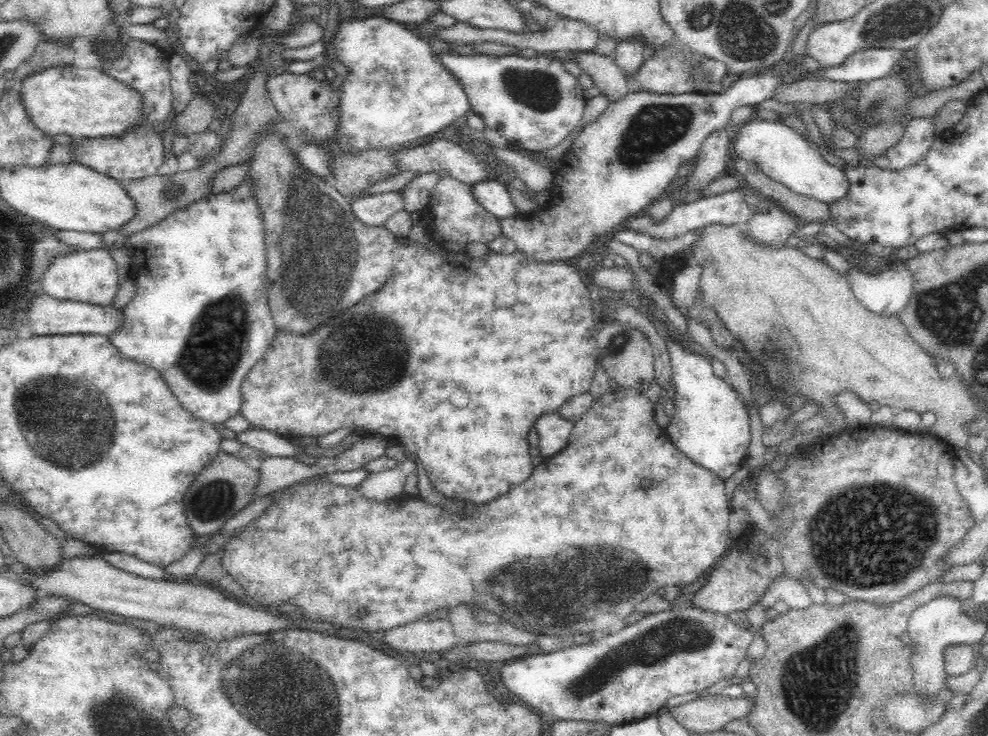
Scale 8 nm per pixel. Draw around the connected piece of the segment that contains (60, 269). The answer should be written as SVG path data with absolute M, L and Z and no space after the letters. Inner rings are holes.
M104 248L79 250L60 258L55 258L43 276L41 288L54 298L90 302L102 306L112 305L120 288L118 266L110 252Z

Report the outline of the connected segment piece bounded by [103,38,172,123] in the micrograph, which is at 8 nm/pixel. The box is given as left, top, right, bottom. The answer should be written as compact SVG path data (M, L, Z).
M132 38L127 43L127 53L124 53L123 57L118 61L103 64L104 71L108 72L112 77L131 83L132 86L143 91L146 100L148 100L148 111L152 111L150 123L162 121L170 113L170 104L172 103L171 75L169 72L169 57L171 54L143 40Z

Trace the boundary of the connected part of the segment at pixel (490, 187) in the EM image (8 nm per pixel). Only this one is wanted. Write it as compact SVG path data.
M493 180L475 183L475 195L482 206L500 220L520 216L504 183Z

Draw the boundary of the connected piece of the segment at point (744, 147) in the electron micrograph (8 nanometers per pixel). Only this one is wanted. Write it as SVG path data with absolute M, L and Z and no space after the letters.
M756 119L734 133L735 152L742 159L755 162L770 178L781 182L798 194L823 204L839 205L850 197L851 179L844 169L829 164L809 147L803 136L781 122Z

